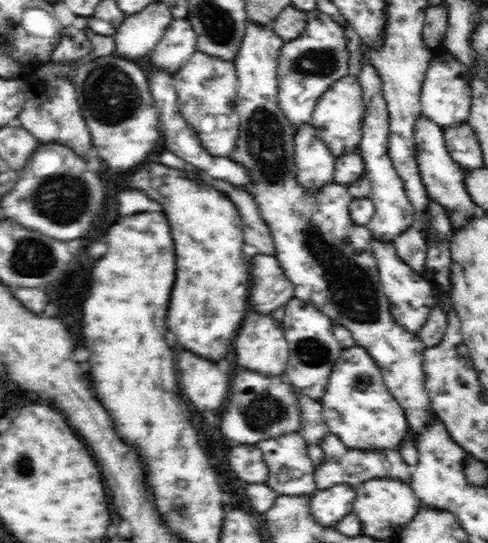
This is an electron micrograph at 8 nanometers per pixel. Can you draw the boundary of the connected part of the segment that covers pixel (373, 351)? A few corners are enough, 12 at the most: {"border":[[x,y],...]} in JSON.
{"border":[[248,21],[232,60],[249,174],[279,265],[351,332],[427,428],[426,345],[391,316],[366,226],[298,183],[283,43]]}

